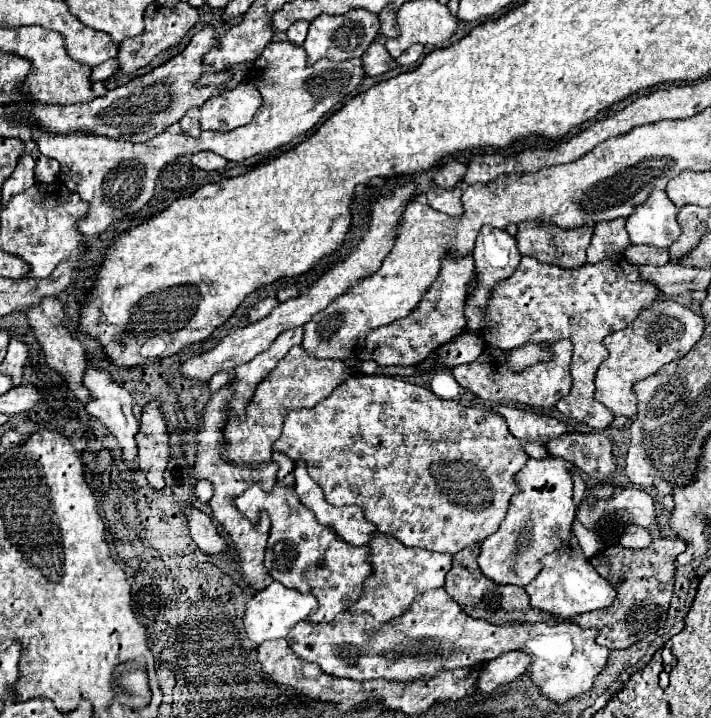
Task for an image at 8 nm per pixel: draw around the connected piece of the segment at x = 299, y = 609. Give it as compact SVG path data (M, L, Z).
M271 582L265 590L257 592L245 608L245 616L243 616L243 624L245 624L245 632L247 638L255 644L261 644L265 640L277 640L277 638L287 638L289 628L293 628L293 624L305 620L305 616L309 616L313 610L317 608L317 600L311 594L301 594L297 590L285 588L279 582Z

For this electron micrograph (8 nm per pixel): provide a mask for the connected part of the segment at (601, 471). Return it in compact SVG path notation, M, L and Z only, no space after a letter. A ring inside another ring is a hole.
M571 432L559 440L549 440L547 452L565 458L597 482L611 482L609 478L615 472L611 440L605 434Z

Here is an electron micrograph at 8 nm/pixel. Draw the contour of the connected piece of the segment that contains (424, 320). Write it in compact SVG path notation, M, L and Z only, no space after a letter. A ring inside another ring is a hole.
M451 252L441 262L441 272L433 286L425 292L417 308L387 326L381 326L373 332L369 332L365 340L365 348L359 354L359 360L375 360L379 366L415 366L421 364L431 352L435 352L439 346L453 340L457 334L465 328L465 298L467 298L467 284L475 276L475 264L471 254L457 254Z

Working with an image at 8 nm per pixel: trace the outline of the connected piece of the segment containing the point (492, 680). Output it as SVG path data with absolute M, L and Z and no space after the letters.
M505 652L495 660L487 662L477 678L477 692L491 694L493 690L513 682L517 676L525 674L529 666L529 656L523 652Z

